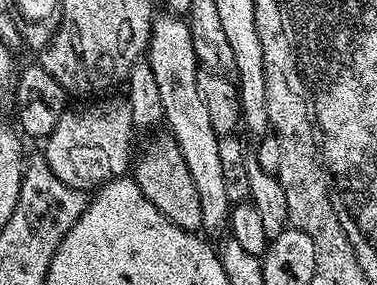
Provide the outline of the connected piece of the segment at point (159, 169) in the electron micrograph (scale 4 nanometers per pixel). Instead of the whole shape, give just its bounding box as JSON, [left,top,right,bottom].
[131,134,203,232]

